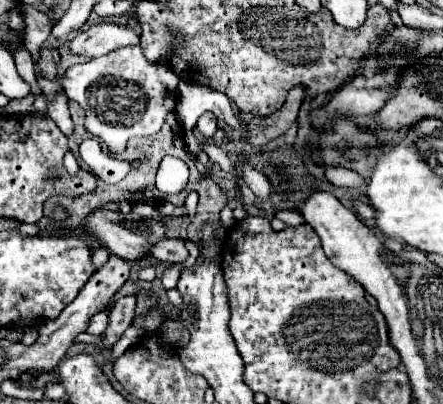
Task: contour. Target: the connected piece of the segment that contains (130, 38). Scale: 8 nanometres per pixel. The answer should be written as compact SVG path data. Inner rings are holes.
M102 21L100 25L92 25L76 35L76 39L70 41L70 51L82 57L102 57L110 51L116 51L120 47L138 45L140 35L126 25L118 25L112 21Z

